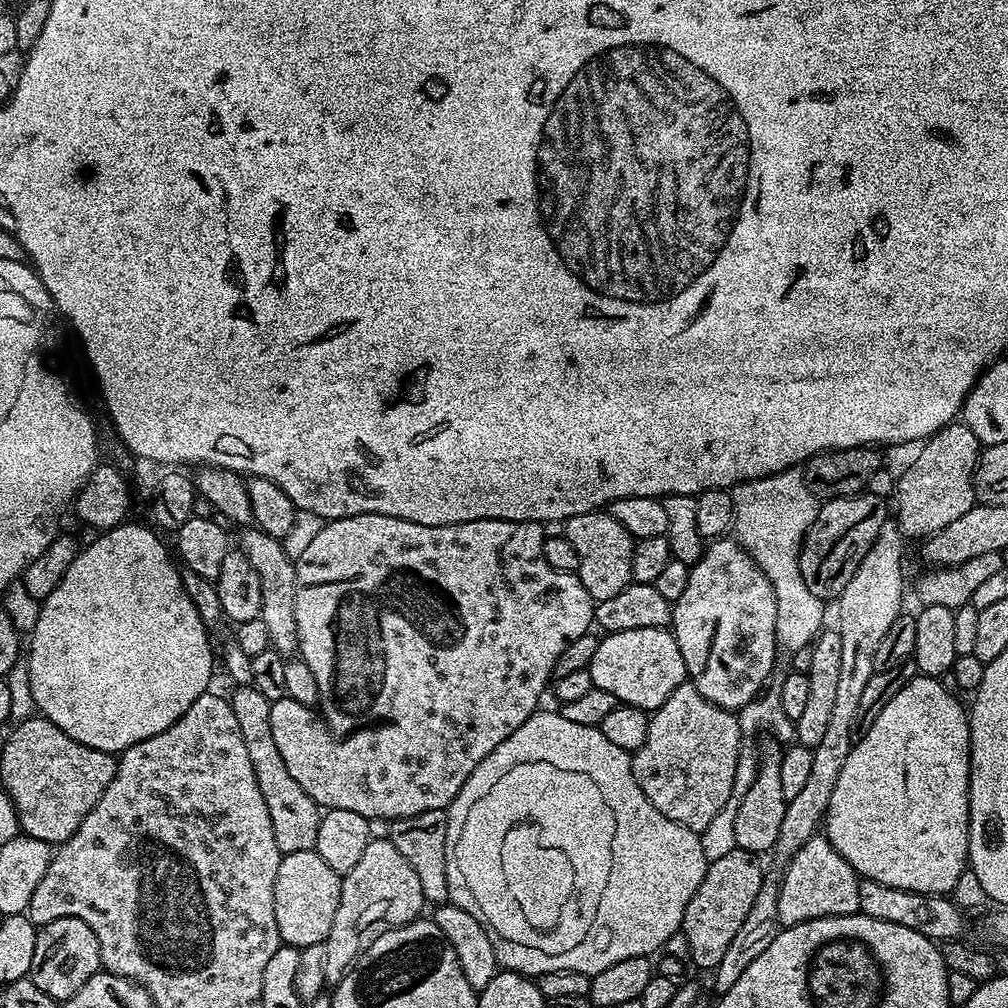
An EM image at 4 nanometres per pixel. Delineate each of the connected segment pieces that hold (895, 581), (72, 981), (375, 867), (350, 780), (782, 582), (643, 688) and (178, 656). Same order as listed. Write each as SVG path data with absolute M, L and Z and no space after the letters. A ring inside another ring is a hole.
M884 523L878 538L874 538L874 546L866 550L866 558L862 558L858 570L854 570L854 578L846 582L846 590L842 590L838 598L842 666L838 670L838 687L834 690L830 722L826 726L826 735L822 737L822 742L818 742L818 746L812 749L814 763L810 765L810 775L806 778L801 793L788 801L781 829L778 830L778 839L771 851L765 855L762 887L758 890L753 907L742 922L742 930L735 934L725 957L714 969L714 992L717 995L730 990L734 983L738 982L746 966L750 966L750 962L754 962L777 936L781 927L778 918L778 894L784 871L794 854L817 833L828 814L830 794L834 794L838 774L842 774L846 754L852 748L850 734L854 717L858 714L858 706L862 702L862 693L866 690L866 682L870 682L870 678L876 673L874 650L878 650L878 642L882 642L886 630L890 630L891 624L902 615L903 608L900 607L904 604L904 544L906 545L906 537L895 523Z
M67 916L45 924L37 931L34 962L30 962L28 976L34 986L50 994L50 998L58 1002L69 1000L101 968L98 938L94 938L94 930L90 930L86 922Z
M373 838L360 861L354 865L354 870L343 873L340 881L340 905L334 914L334 923L330 925L330 934L324 939L327 951L326 984L340 984L364 951L366 942L375 940L389 926L408 924L417 919L423 908L426 908L426 901L414 866L410 866L390 839Z
M358 514L341 520L329 520L322 530L318 530L308 549L294 561L294 618L298 618L298 656L304 659L308 667L305 668L307 675L318 682L318 708L324 711L324 720L333 728L333 732L312 713L309 705L291 698L272 702L270 730L274 733L274 743L278 745L291 776L321 809L354 810L354 814L362 814L369 822L391 822L421 815L424 811L447 809L454 802L458 790L466 786L466 778L474 774L474 766L478 766L478 762L482 762L482 758L486 758L494 746L506 742L506 738L510 738L510 734L514 734L514 730L518 730L518 726L522 726L522 722L526 722L526 718L537 711L539 704L536 703L553 679L552 671L558 662L558 654L562 654L562 650L566 650L574 638L589 635L594 624L594 602L586 586L582 586L577 573L554 570L554 566L546 562L546 532L540 528L543 527L535 520L475 520L450 526L422 526L390 514ZM383 724L385 736L384 740L380 740L379 728ZM355 732L364 732L364 744L368 748L348 748L347 742L340 740Z
M800 470L743 480L731 489L731 494L734 502L734 539L762 570L762 574L766 574L774 590L777 645L783 651L785 648L788 654L809 647L825 627L826 604L810 594L810 589L806 587L806 578L802 578L800 569L800 547L804 545L804 535L810 530L821 501L812 493L810 486L806 486L804 473Z
M662 628L626 630L607 633L603 638L605 640L597 643L587 670L592 687L614 694L617 702L655 710L670 698L678 685L685 683L688 675L686 662L682 662L682 650L678 650L678 642L671 631Z
M125 522L116 528L99 533L100 536L89 548L81 547L77 551L70 570L58 582L58 586L39 605L40 613L36 616L36 625L32 628L32 641L26 644L26 663L30 674L30 694L34 694L36 712L45 720L54 722L58 730L70 734L74 742L82 742L82 746L90 746L94 750L119 754L130 746L142 742L146 738L154 738L154 734L162 734L194 702L203 692L209 691L212 680L212 644L208 641L209 625L199 617L195 604L190 600L181 580L181 569L174 563L173 553L148 528L140 524Z

